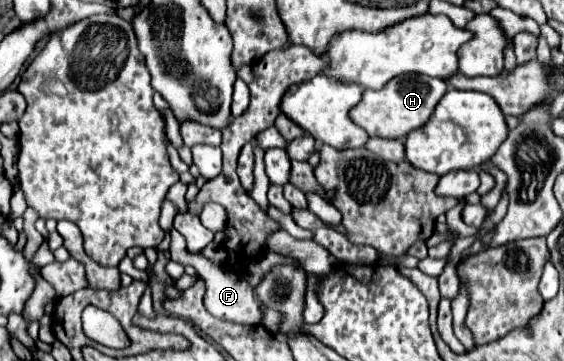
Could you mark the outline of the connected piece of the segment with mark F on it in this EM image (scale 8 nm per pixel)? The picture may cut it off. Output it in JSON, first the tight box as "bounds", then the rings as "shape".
{"bounds":[171,230,261,324],"shape":[[[177,230],[171,232],[171,258],[175,262],[183,264],[183,266],[187,266],[187,264],[193,266],[197,270],[197,274],[203,276],[206,286],[204,306],[211,315],[217,316],[217,318],[223,318],[223,320],[235,320],[235,322],[241,322],[241,324],[259,324],[259,320],[261,320],[259,304],[255,300],[253,288],[247,284],[247,280],[241,274],[237,274],[231,268],[215,266],[203,254],[191,254],[185,248],[185,238]]]}

